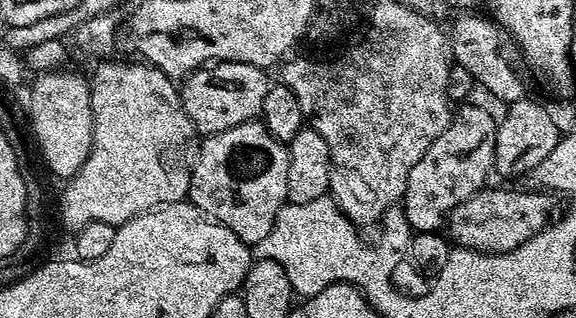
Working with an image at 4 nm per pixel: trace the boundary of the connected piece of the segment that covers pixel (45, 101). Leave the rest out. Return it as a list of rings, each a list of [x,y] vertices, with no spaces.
[[[68,70],[41,72],[31,84],[27,112],[31,115],[31,132],[39,143],[39,152],[47,168],[55,176],[70,178],[81,170],[91,153],[95,115],[91,105],[91,86],[88,77]]]

